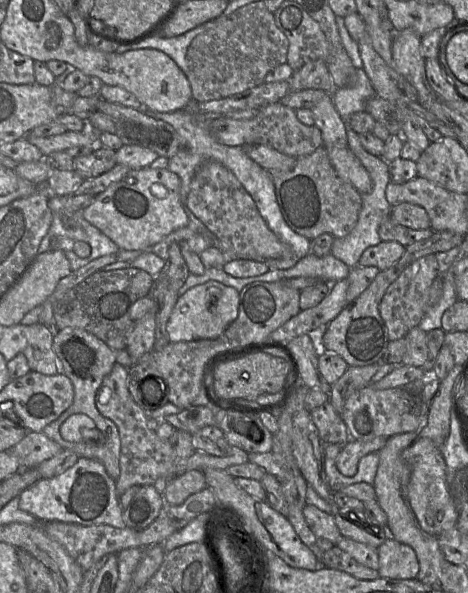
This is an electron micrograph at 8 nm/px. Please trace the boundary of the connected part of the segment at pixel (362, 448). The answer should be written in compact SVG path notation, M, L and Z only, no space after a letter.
M377 437L369 441L349 439L341 446L336 458L338 470L345 476L354 476L359 460L372 452L379 452L387 443L387 437Z

